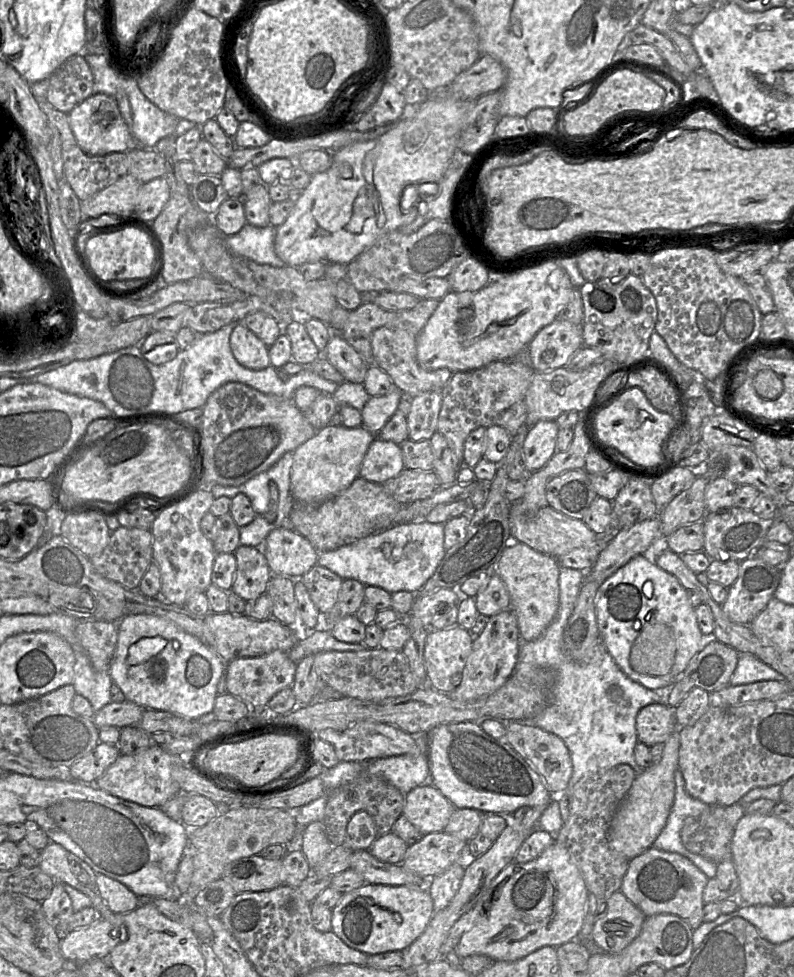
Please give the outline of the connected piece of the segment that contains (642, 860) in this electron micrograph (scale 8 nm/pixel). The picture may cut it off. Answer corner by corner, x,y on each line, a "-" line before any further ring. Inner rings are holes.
651,846
629,861
620,891
646,917
656,914
674,914
682,918
691,929
698,928
704,906
702,894
708,877
684,856
665,852

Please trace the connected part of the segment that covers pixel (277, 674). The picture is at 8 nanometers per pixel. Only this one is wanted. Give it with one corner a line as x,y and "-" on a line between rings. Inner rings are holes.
274,650
259,657
232,660
228,663
225,672
226,693
241,699
252,709
265,708
277,692
292,686
296,669
297,664
290,659
288,653
281,650

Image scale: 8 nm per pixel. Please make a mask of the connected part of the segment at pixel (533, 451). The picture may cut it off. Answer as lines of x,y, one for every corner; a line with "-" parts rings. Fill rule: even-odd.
541,420
528,429
523,443
528,474
542,469
556,453
559,429
555,420

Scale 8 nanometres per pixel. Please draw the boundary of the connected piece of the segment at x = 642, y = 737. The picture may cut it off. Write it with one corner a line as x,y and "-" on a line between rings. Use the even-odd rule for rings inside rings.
653,703
641,708
636,717
639,742
648,747
665,743
678,728
674,709
663,703

